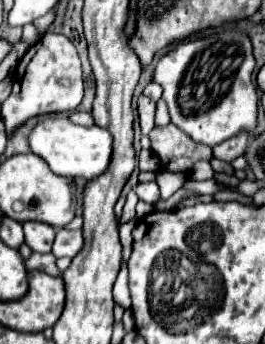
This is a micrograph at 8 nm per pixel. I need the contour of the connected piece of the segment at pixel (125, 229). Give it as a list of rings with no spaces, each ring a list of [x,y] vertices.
[[[132,219],[132,221],[120,225],[120,239],[122,239],[122,247],[124,247],[124,259],[128,259],[128,255],[130,255],[130,249],[132,249],[132,231],[134,231],[136,223],[138,223],[138,219]]]

